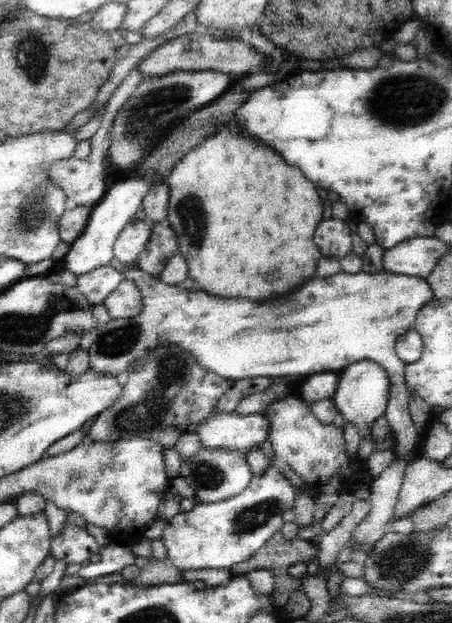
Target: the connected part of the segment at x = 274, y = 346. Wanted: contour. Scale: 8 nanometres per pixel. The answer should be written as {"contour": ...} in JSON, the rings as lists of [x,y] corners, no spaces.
{"contour":[[[135,261],[125,265],[125,278],[132,281],[143,296],[143,307],[139,315],[132,319],[112,319],[108,323],[100,323],[98,337],[89,348],[90,369],[94,372],[104,372],[110,376],[122,379],[130,370],[130,366],[140,364],[144,356],[158,344],[175,344],[182,350],[192,354],[199,366],[221,376],[240,380],[242,378],[281,377],[288,375],[305,375],[324,371],[340,372],[342,368],[362,360],[373,360],[382,365],[388,373],[391,387],[388,389],[388,402],[384,418],[389,420],[390,430],[395,443],[391,450],[394,452],[394,463],[378,474],[370,485],[370,512],[352,533],[356,548],[354,552],[368,554],[372,546],[384,534],[390,532],[387,525],[393,518],[396,502],[402,489],[403,477],[409,461],[418,456],[418,444],[422,436],[418,434],[416,423],[412,421],[409,407],[408,389],[405,386],[404,366],[406,363],[397,355],[395,344],[400,335],[413,328],[416,315],[423,306],[433,298],[430,281],[417,276],[405,274],[392,274],[384,271],[380,274],[368,274],[363,270],[356,274],[338,272],[329,277],[314,277],[298,288],[284,296],[278,296],[268,302],[252,302],[252,300],[225,299],[224,297],[210,295],[206,291],[196,289],[183,289],[176,285],[164,284],[148,272],[140,270]]]}

